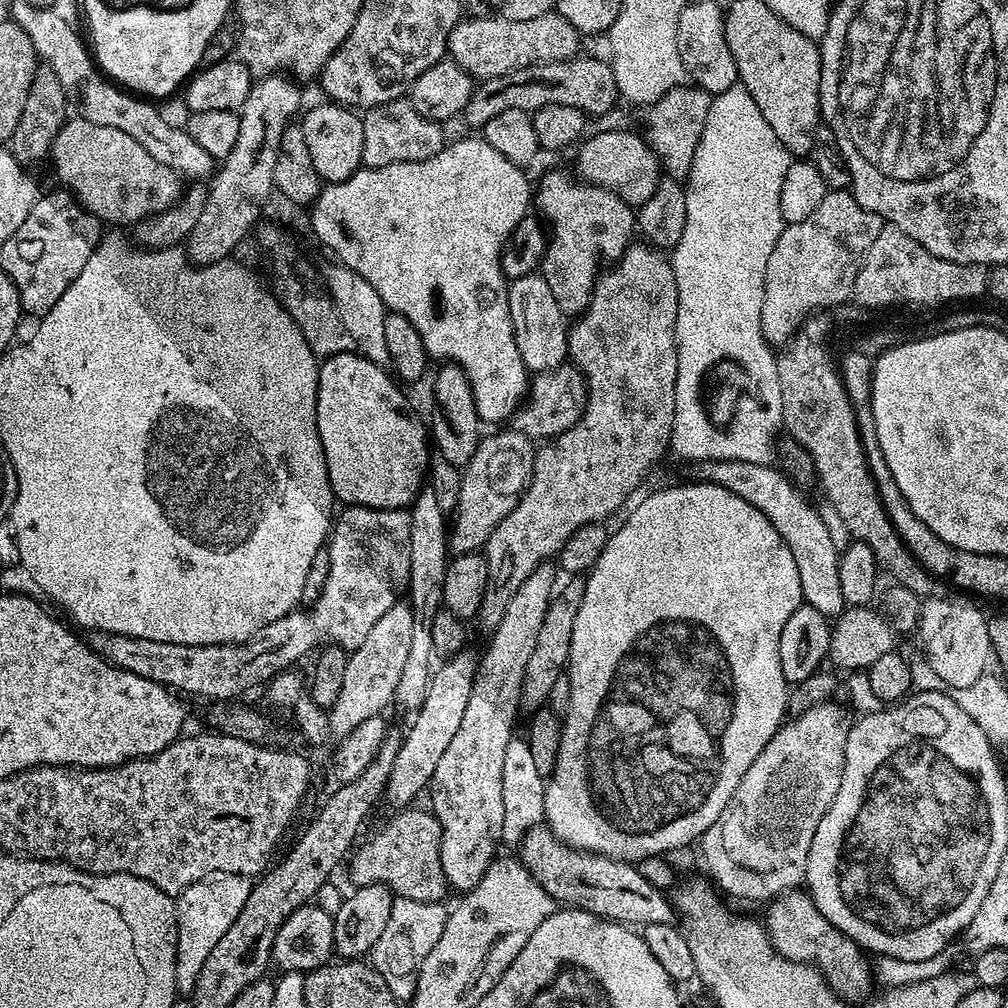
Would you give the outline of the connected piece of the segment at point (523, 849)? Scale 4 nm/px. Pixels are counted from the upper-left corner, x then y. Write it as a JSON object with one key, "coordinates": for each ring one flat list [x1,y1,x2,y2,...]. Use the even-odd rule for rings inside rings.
{"coordinates":[[541,822,520,840,518,859,528,873,550,894,553,900,572,910,592,912,605,920,614,920,625,926,643,926,645,924,670,924,674,920,674,904,668,900,663,891,651,885,642,878,635,863,626,860,615,860,597,852,583,852,580,848,572,848,563,844,558,837,548,829,547,823]]}

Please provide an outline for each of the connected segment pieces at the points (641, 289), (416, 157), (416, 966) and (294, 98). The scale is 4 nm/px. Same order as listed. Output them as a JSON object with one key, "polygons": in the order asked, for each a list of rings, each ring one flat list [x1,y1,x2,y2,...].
{"polygons":[[[633,243,618,262,605,267,596,277,596,284,592,287,592,296,588,299,588,305,584,307,578,319,568,329,568,355,571,363,576,365,584,376,585,386,588,389,588,400,585,402,584,412,576,425,539,445,532,463,532,481,528,483,528,489,520,495,520,501,516,503,514,510,510,510,510,514,506,514,506,518,502,518,502,522,498,522,494,534,490,534,488,543,482,549,482,555,488,567,488,577,486,578,486,594,482,594,482,606,478,613,478,621,480,620,480,628,484,631,484,634,491,634,499,626,502,617,506,614,506,606,510,606,510,598,514,598,514,594,518,594,518,586,522,586,522,582,526,582,526,578,530,578,530,574,534,574,534,570,541,564,551,561,559,553,560,547,568,541,570,534,574,534,574,530,578,530,587,524,607,521,607,516,614,515,627,502,628,495,647,478,648,471,663,458,664,451,666,453,669,451,672,439,672,423,674,422,676,379,678,378,677,318,678,286,674,282,674,270,669,257,661,254,647,243]],[[408,98,391,100,377,108,367,109,362,119,360,163,365,168,381,168,398,162,422,162,426,158,434,158,434,154,441,152,446,143,444,132,440,129,443,127,430,118,422,118]],[[395,897,391,904,385,931,375,942,370,953,370,963,382,975,390,992,399,1000,408,1002,416,993,417,974,426,955,442,936,447,920,447,907,443,903,416,903,413,899]],[[282,74,261,77,252,85,246,102,239,110,238,139,224,161,221,161,209,185,207,200,194,229,185,240,184,249,195,267,224,262,236,244,257,223,256,210,273,193,274,165,282,134,293,121,300,104,299,85]]]}

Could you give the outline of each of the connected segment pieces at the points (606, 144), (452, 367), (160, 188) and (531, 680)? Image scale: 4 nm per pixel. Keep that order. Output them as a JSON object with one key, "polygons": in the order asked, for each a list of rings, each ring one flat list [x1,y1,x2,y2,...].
{"polygons":[[[612,128,609,132,596,132,590,136,579,145,580,153,576,156,575,171,579,179,618,194,618,198,627,204,645,204,662,179,662,169,660,160,643,135,639,131,623,132,620,128]],[[444,362,436,372,436,381,432,384,432,400,436,405,432,408,432,424,430,420,430,440,435,451,446,462,458,469,474,458,482,439,482,421,474,406,474,394,466,374,457,364]],[[68,118,64,121,59,134,51,145,50,161,56,167,56,176,63,187,71,192,80,204,91,212,97,220,112,224,128,224,134,226,148,216,156,216,175,204,182,195,182,180,179,175,152,158,129,135,111,126,100,126,85,118]],[[572,578,564,589,549,604,546,618,542,618,542,630,538,630,538,642,534,642,534,650,530,654,530,662,526,662,526,674,520,687,522,704,525,709,535,710,547,701,553,683,560,673,565,671,570,654,570,642,574,630,574,618,578,618,578,606,584,597,584,580]]]}

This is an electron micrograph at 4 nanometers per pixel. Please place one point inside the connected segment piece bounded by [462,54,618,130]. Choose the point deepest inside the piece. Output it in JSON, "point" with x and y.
{"point":[587,84]}

